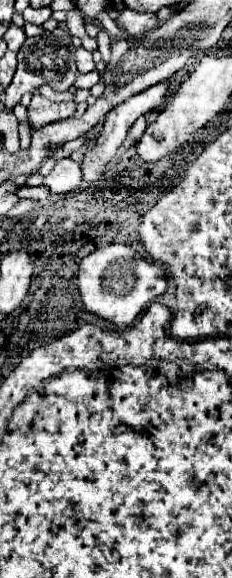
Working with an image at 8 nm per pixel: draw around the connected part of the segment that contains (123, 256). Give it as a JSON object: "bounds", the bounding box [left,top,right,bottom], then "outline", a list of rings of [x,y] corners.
{"bounds":[78,243,168,329],"outline":[[[112,243],[96,249],[82,259],[78,269],[78,291],[84,303],[84,311],[104,321],[110,321],[116,329],[124,329],[136,321],[144,307],[162,295],[168,287],[168,279],[162,277],[160,267],[148,259],[136,255],[130,245]]]}

